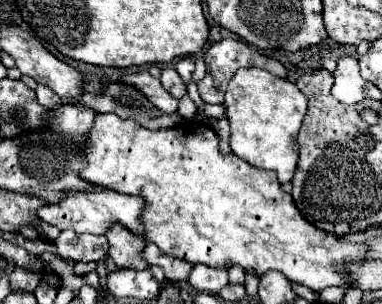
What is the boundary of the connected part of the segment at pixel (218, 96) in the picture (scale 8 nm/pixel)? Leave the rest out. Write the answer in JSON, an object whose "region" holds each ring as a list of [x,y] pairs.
{"region":[[[232,37],[230,39],[220,39],[220,41],[212,43],[208,47],[206,55],[204,55],[204,61],[206,61],[206,77],[202,81],[198,81],[198,91],[200,91],[200,97],[206,103],[224,103],[226,85],[228,85],[228,81],[232,79],[232,75],[240,67],[260,67],[260,69],[266,69],[266,71],[270,71],[272,75],[278,75],[278,77],[286,77],[288,75],[286,67],[278,59],[266,57],[256,47],[252,47],[250,43],[244,43],[244,41],[232,39]]]}

